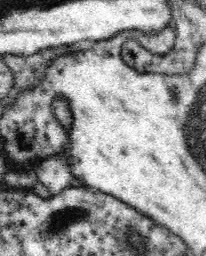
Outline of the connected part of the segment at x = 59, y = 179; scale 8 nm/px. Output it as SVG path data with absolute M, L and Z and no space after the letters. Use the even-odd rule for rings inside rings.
M62 156L40 162L35 167L35 174L37 182L46 187L51 194L50 197L60 195L64 189L70 188L75 180L66 160L62 160Z

